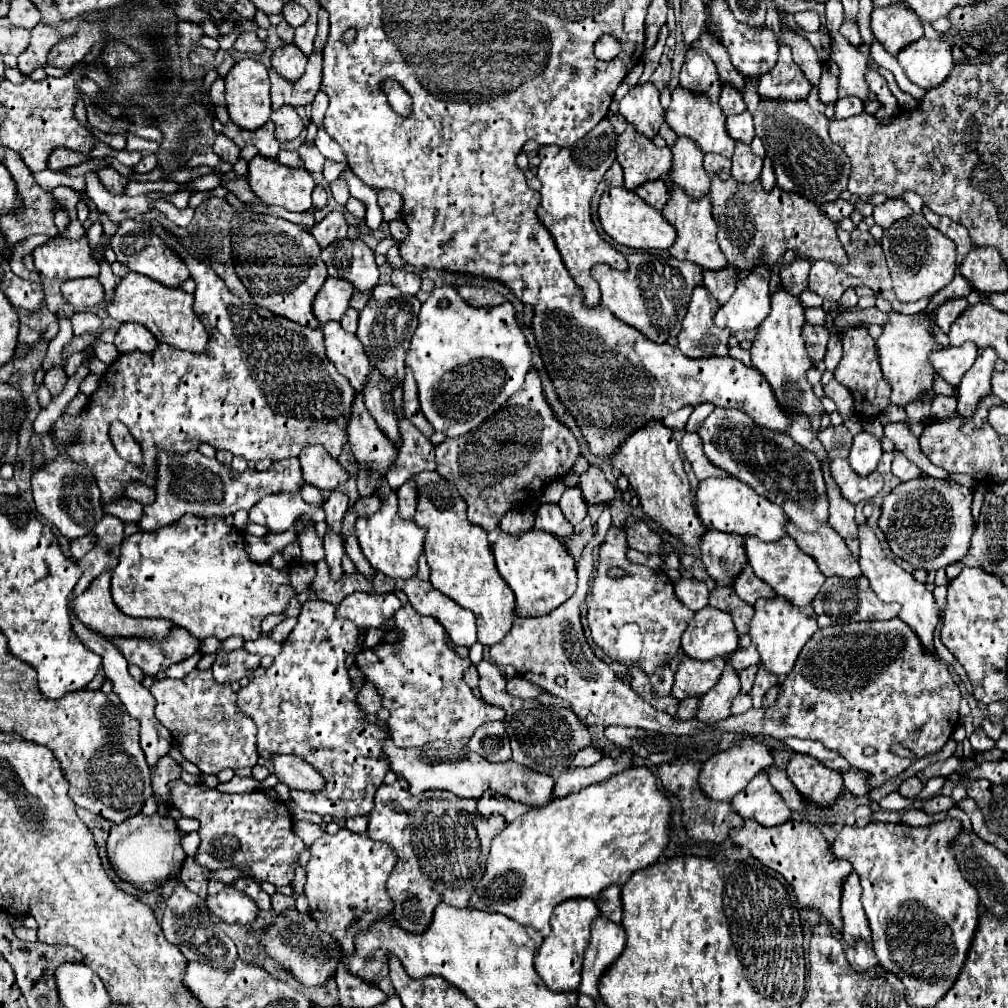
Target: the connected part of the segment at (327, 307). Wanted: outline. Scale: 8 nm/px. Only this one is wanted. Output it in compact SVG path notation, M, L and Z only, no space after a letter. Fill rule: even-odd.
M328 277L314 299L314 313L320 319L320 323L330 321L330 319L338 321L350 307L352 293L354 293L352 283L348 283L344 279Z

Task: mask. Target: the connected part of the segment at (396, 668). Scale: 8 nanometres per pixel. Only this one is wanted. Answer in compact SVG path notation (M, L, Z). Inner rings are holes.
M408 603L394 613L394 629L400 633L398 641L378 643L368 653L358 653L356 665L376 685L390 711L388 731L396 747L422 747L436 739L466 743L480 725L506 719L500 707L474 697L464 681L464 671L472 661L448 647L446 631L434 617L416 613Z

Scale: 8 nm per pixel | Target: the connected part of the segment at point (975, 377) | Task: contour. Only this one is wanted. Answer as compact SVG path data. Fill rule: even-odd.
M992 347L980 349L976 363L962 377L962 383L958 385L958 413L962 417L972 417L976 403L990 393L990 375L996 361L998 355L992 351Z

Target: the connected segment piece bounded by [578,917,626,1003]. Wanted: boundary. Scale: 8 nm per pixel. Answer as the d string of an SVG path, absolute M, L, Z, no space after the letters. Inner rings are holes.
M598 917L592 923L592 937L590 945L584 955L584 967L582 967L582 983L580 993L592 997L596 1003L602 1003L598 993L598 983L604 973L624 951L626 935L622 925L616 925L608 921L606 917Z

